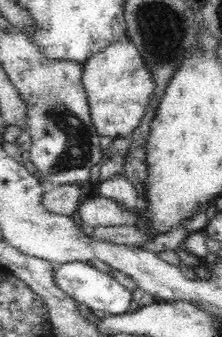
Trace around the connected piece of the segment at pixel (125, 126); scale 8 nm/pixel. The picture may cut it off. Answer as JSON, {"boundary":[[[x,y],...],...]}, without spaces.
{"boundary":[[[128,37],[107,44],[83,64],[82,82],[90,105],[93,125],[101,136],[125,137],[141,123],[153,97],[155,80],[143,56]]]}

